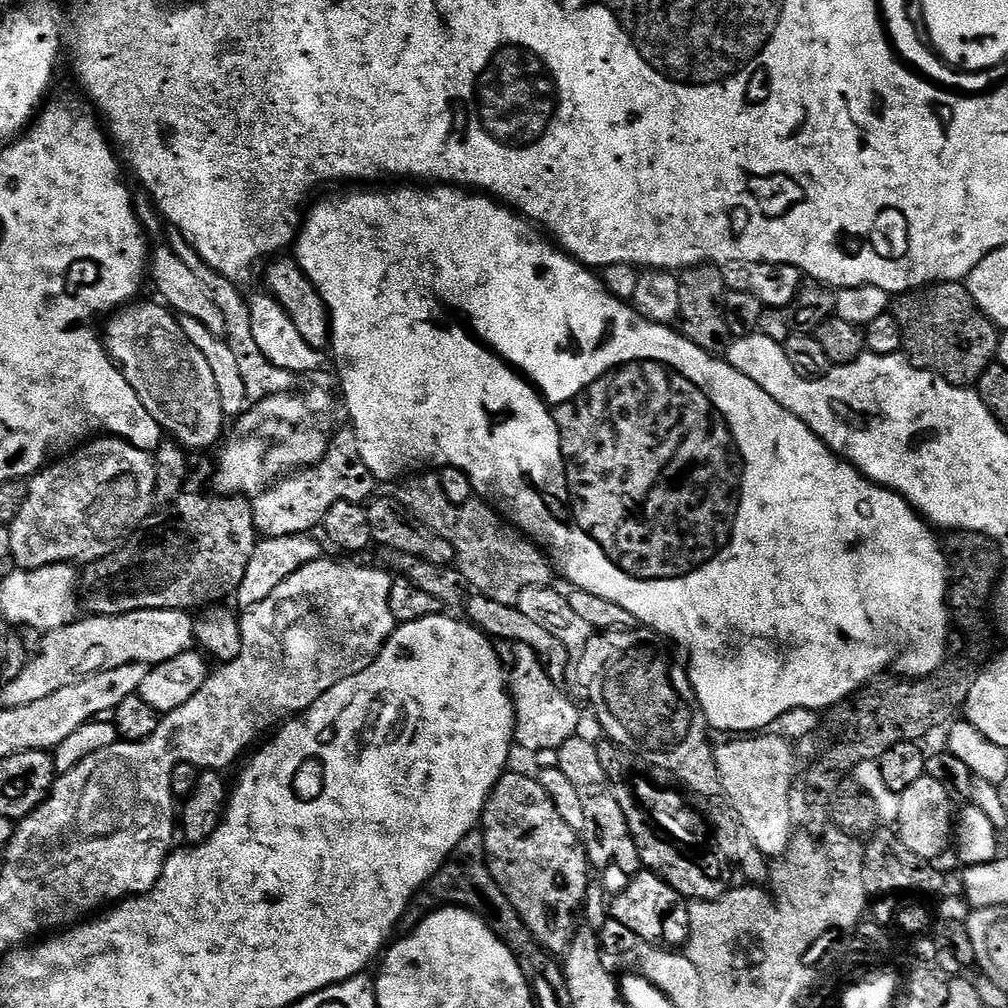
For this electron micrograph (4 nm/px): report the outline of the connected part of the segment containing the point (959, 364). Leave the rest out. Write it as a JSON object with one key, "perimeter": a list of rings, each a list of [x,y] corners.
{"perimeter":[[[937,282],[895,297],[890,311],[902,330],[903,355],[915,368],[959,388],[974,386],[996,360],[1000,332],[960,282]]]}

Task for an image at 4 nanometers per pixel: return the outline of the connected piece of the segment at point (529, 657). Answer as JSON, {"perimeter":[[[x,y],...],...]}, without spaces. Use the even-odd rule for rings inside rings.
{"perimeter":[[[519,645],[515,649],[516,665],[507,677],[508,690],[516,711],[515,743],[528,752],[555,753],[572,736],[581,731],[580,712],[576,704],[563,691],[561,685],[550,682],[550,674],[540,661],[540,655],[530,646]]]}

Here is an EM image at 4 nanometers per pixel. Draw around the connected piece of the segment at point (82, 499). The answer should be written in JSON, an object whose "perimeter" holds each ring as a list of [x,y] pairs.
{"perimeter":[[[92,438],[83,446],[77,447],[75,451],[68,455],[60,458],[65,458],[65,460],[60,460],[57,464],[49,463],[47,466],[41,468],[35,476],[28,480],[26,502],[22,502],[22,510],[18,510],[18,518],[14,518],[14,522],[10,525],[10,550],[12,551],[11,563],[15,565],[17,569],[29,572],[30,570],[45,568],[47,564],[87,566],[96,560],[106,558],[112,552],[121,551],[121,549],[127,545],[128,541],[133,539],[133,537],[141,531],[142,525],[140,525],[140,523],[151,514],[152,508],[154,509],[154,501],[156,498],[156,495],[154,494],[156,461],[153,453],[138,450],[133,446],[133,444],[119,438]]]}

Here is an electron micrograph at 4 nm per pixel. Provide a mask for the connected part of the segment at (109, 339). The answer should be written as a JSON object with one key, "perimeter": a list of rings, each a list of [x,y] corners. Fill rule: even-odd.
{"perimeter":[[[128,302],[107,317],[108,325],[102,328],[102,343],[108,349],[108,355],[120,369],[134,394],[138,394],[138,402],[142,402],[150,418],[158,422],[161,433],[167,434],[185,450],[212,447],[215,449],[225,435],[226,417],[222,410],[222,398],[218,398],[218,385],[214,382],[210,362],[206,362],[202,350],[198,350],[198,346],[194,346],[194,342],[190,342],[190,338],[182,334],[179,319],[163,303],[140,303]]]}

